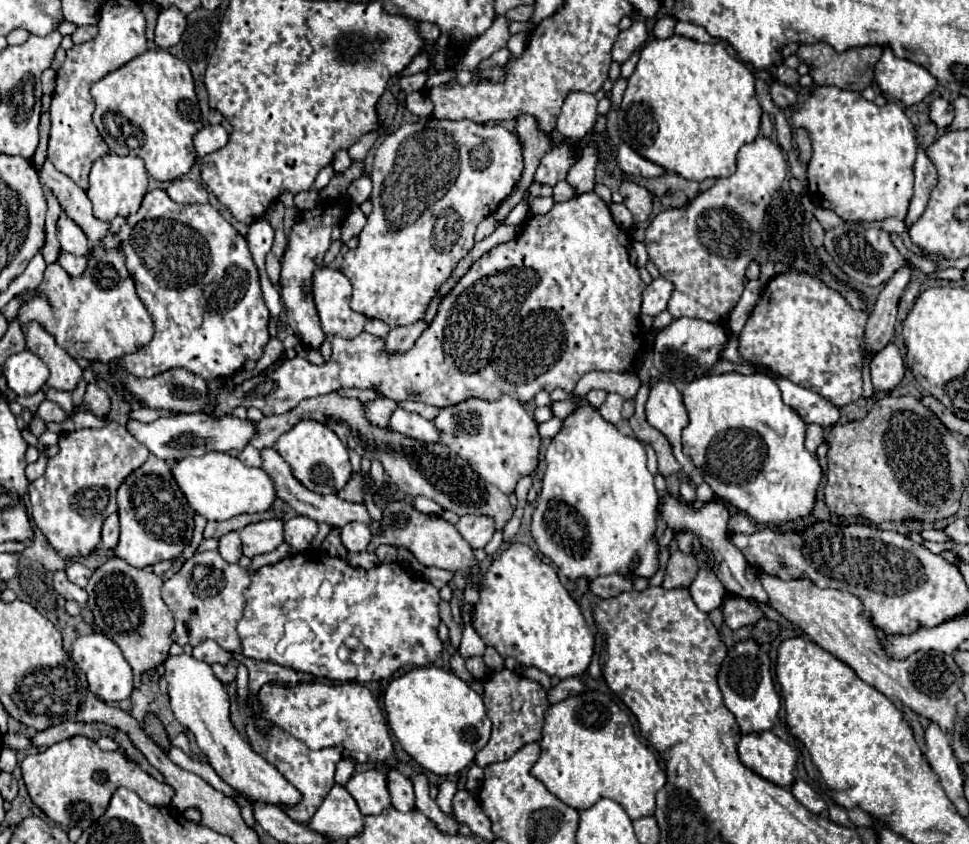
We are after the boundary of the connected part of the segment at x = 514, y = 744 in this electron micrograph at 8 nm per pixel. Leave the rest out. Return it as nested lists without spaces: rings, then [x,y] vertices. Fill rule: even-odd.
[[[500,671],[492,673],[484,681],[484,705],[488,709],[488,717],[492,721],[492,735],[488,745],[476,753],[474,763],[480,767],[486,767],[496,761],[504,761],[512,757],[522,745],[540,741],[542,737],[542,725],[544,725],[544,711],[548,709],[546,691],[536,683],[526,679],[524,675],[518,675],[514,671]]]

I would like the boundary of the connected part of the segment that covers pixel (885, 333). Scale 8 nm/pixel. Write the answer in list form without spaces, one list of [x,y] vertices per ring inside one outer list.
[[[910,263],[902,265],[884,285],[882,293],[878,295],[878,301],[870,313],[866,337],[864,337],[864,349],[868,353],[878,353],[884,345],[890,343],[894,335],[894,323],[896,323],[896,311],[898,311],[898,299],[902,291],[906,289],[914,269]]]

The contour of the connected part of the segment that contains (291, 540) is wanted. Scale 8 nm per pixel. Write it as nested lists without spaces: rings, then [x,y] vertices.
[[[298,515],[284,523],[284,541],[296,551],[310,549],[316,533],[318,533],[318,523],[310,517]]]

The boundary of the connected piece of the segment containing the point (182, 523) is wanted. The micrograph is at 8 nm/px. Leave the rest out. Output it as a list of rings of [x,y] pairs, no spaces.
[[[150,455],[142,467],[132,471],[116,491],[120,541],[114,553],[134,567],[146,567],[164,559],[174,559],[192,539],[194,509],[172,477],[172,465]]]

